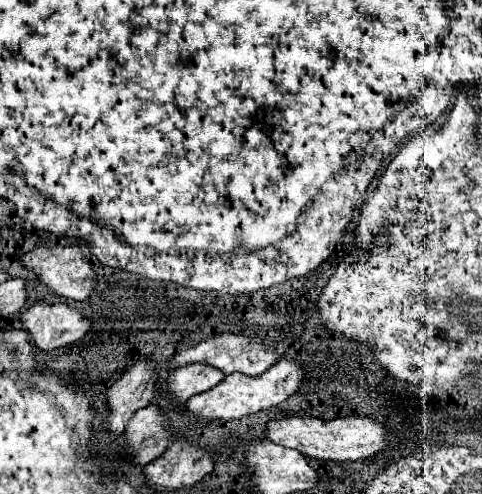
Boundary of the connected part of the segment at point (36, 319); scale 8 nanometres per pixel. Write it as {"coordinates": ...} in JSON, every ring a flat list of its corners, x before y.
{"coordinates":[[37,303,23,309,19,315,23,329,31,335,31,343,41,353,71,345,79,341,89,331,89,321,85,321,77,309,69,305,45,305]]}

